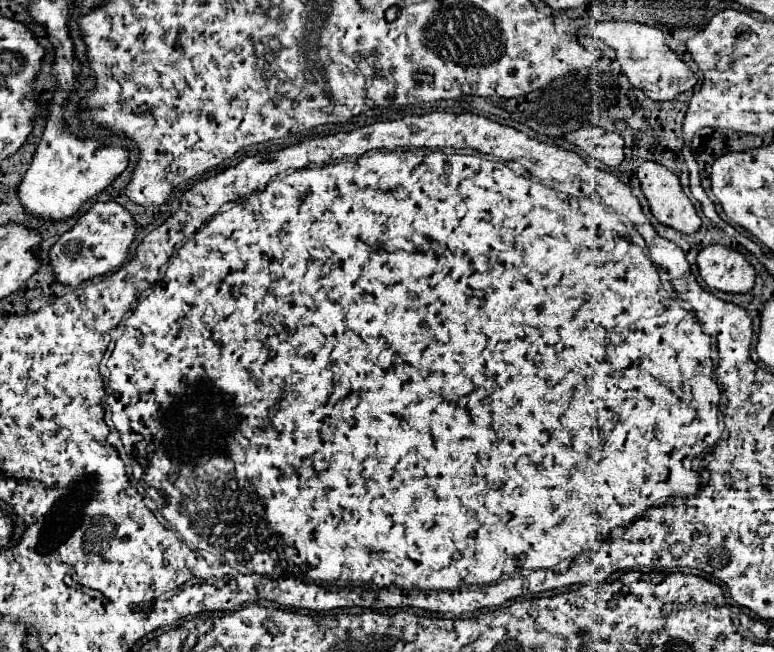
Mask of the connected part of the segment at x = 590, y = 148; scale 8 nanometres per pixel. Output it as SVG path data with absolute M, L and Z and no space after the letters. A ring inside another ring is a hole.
M597 125L571 131L565 139L583 149L587 155L603 161L607 167L617 167L623 161L623 137Z

